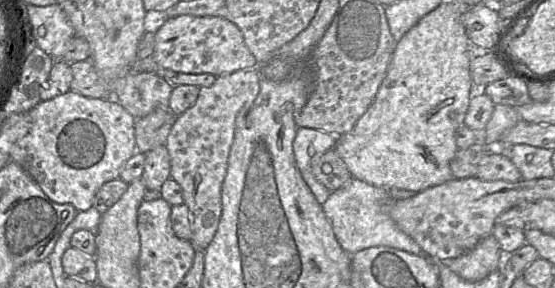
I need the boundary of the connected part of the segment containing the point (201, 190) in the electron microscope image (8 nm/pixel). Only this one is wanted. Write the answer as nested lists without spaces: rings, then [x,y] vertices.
[[[258,68],[243,69],[216,77],[209,87],[201,87],[195,104],[177,116],[165,146],[169,153],[170,177],[182,188],[184,204],[191,214],[192,238],[195,250],[205,250],[218,229],[222,215],[221,188],[225,179],[230,149],[234,139],[235,121],[243,109],[248,109],[260,92],[261,75]]]

